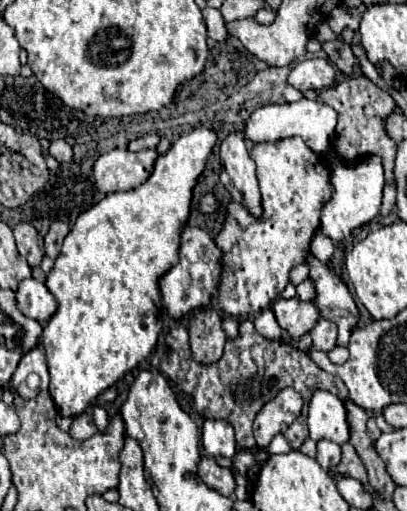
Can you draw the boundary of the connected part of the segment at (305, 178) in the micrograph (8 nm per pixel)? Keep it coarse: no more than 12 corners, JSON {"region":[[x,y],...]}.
{"region":[[300,137],[258,143],[264,215],[226,205],[218,305],[252,317],[304,261],[332,195]]}

